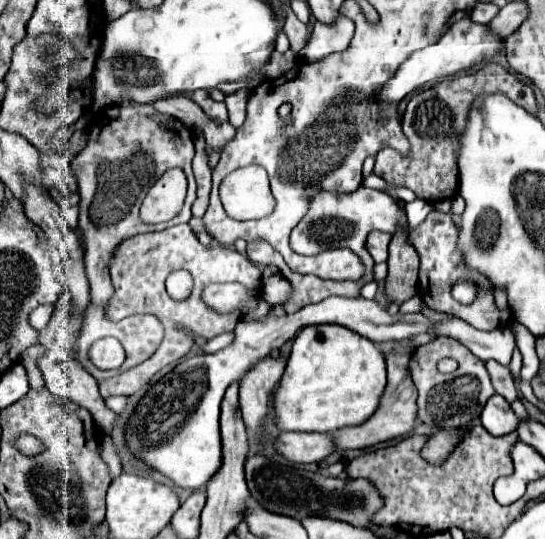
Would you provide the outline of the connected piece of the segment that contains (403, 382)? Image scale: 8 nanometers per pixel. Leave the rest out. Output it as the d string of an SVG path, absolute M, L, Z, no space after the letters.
M390 352L386 354L386 364L388 364L388 386L386 394L382 396L380 408L376 414L370 418L370 422L364 422L360 426L350 426L350 428L340 428L334 432L334 442L336 450L348 450L348 448L370 448L380 442L388 442L394 438L402 438L408 432L412 432L416 416L418 416L418 394L408 394L408 354L404 352Z

